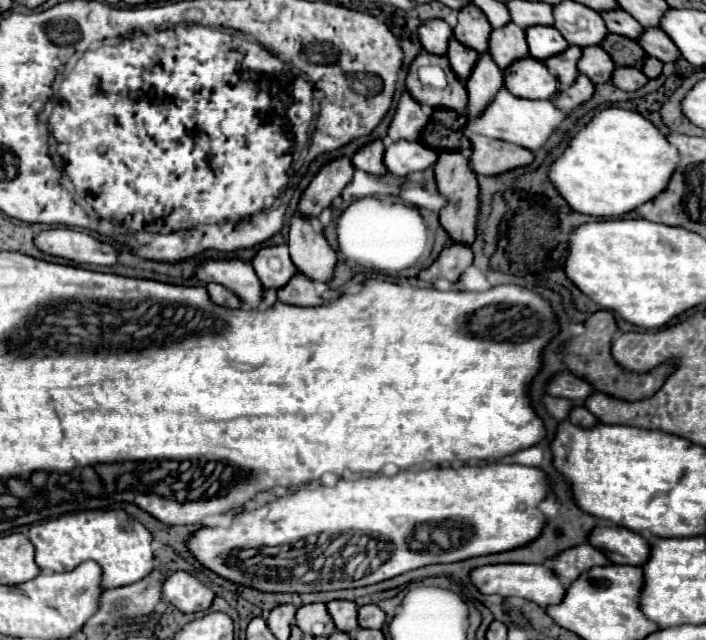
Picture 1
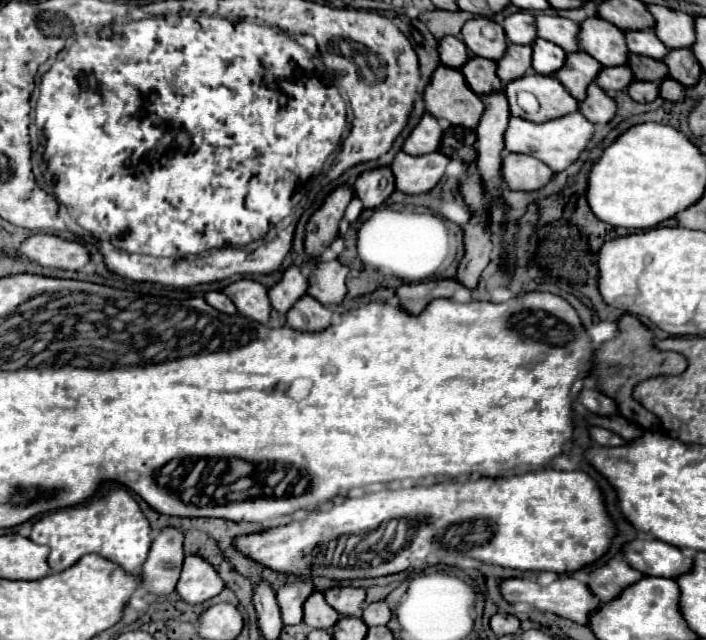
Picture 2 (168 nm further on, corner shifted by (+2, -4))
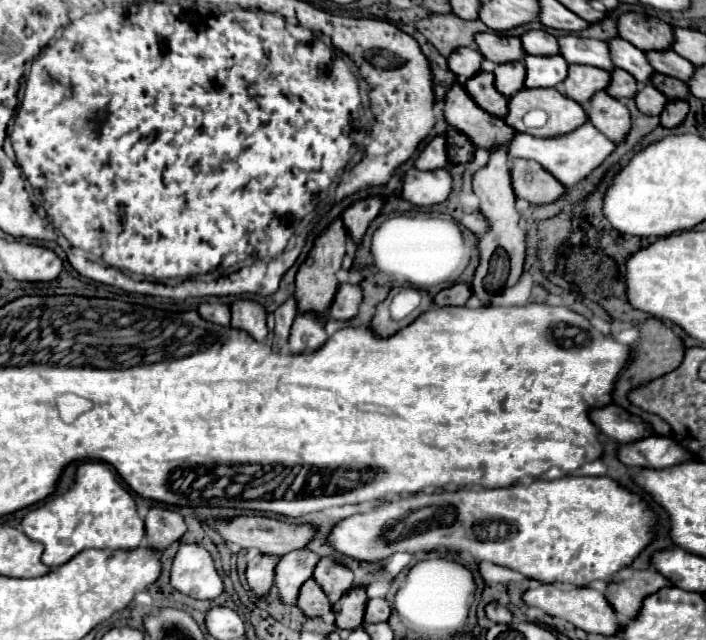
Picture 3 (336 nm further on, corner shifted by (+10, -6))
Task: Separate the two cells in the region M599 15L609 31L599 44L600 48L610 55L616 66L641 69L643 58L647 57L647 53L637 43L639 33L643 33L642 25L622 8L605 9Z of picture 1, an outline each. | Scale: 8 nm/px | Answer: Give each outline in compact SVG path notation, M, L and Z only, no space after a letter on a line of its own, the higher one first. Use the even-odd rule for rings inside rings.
M622 8L605 9L599 12L609 33L622 34L623 37L638 40L639 33L643 33L642 25L626 13Z
M608 32L599 46L610 55L611 61L614 61L616 66L630 66L641 69L643 58L647 57L647 53L644 52L641 45L638 45L637 40L623 37L622 34Z

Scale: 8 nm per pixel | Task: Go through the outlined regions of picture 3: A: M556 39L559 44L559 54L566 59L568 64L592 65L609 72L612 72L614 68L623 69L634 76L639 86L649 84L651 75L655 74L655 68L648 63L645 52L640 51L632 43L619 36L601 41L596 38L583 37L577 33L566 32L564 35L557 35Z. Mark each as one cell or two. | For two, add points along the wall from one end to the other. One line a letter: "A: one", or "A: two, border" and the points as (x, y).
A: two, border (605, 41), (610, 60), (615, 67)

